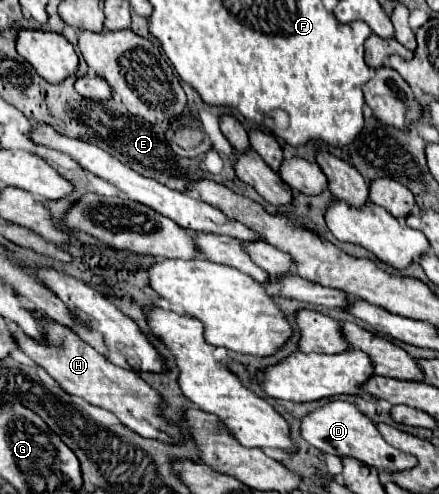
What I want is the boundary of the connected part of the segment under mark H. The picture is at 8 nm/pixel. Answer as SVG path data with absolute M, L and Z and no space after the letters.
M36 312L36 320L44 320L44 340L32 340L24 332L16 330L16 344L24 350L38 366L42 366L68 394L80 396L88 404L100 406L112 412L124 426L138 432L144 438L158 438L164 442L180 442L180 428L168 424L160 418L160 394L154 392L134 370L124 370L112 364L106 356L96 352L90 344L86 344L76 332L48 320L40 312Z

